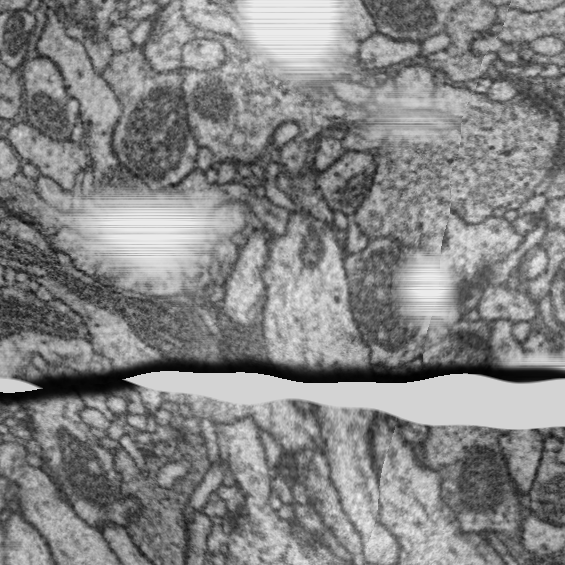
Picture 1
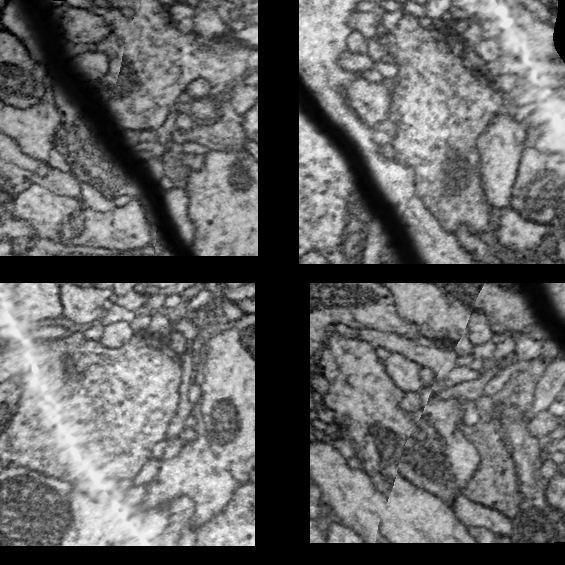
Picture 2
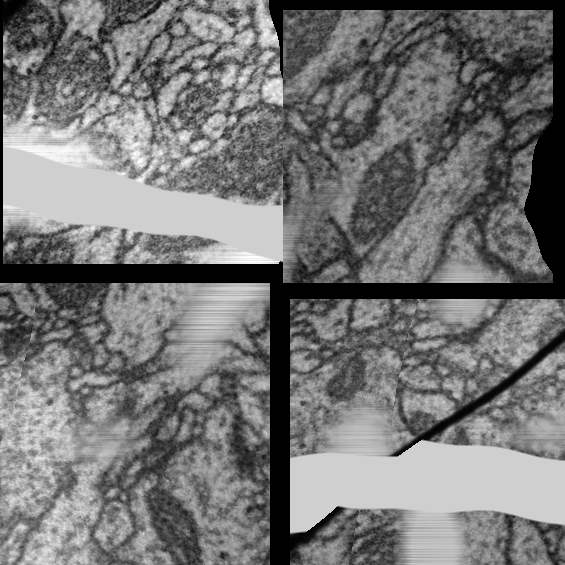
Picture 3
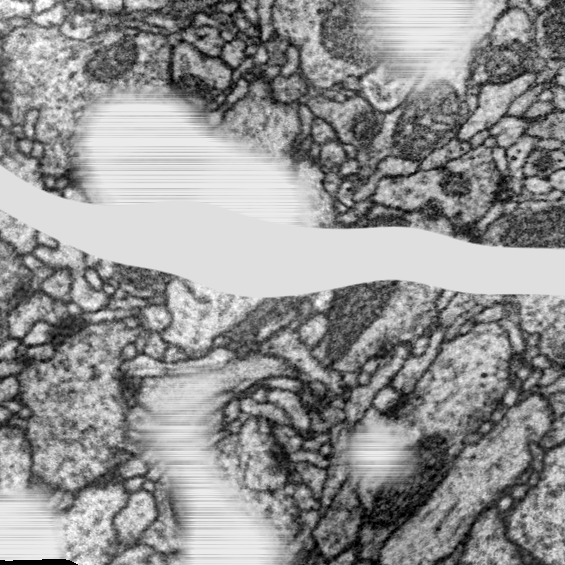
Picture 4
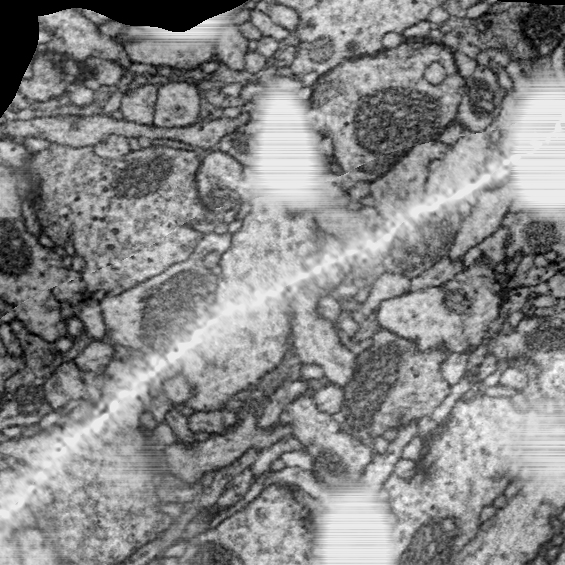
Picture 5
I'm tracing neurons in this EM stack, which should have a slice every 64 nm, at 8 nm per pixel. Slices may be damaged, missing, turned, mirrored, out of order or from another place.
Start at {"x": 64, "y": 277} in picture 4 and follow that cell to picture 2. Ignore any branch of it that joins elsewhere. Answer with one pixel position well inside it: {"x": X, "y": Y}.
{"x": 468, "y": 5}

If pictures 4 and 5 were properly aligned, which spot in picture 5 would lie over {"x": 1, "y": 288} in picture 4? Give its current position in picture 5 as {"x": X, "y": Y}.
{"x": 30, "y": 369}

